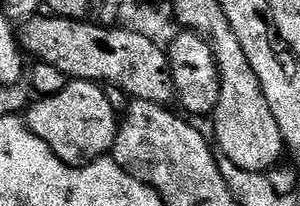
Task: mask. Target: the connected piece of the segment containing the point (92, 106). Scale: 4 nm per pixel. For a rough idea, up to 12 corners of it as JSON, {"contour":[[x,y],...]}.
{"contour":[[73,79],[37,98],[30,133],[68,167],[103,159],[116,140],[109,92]]}

